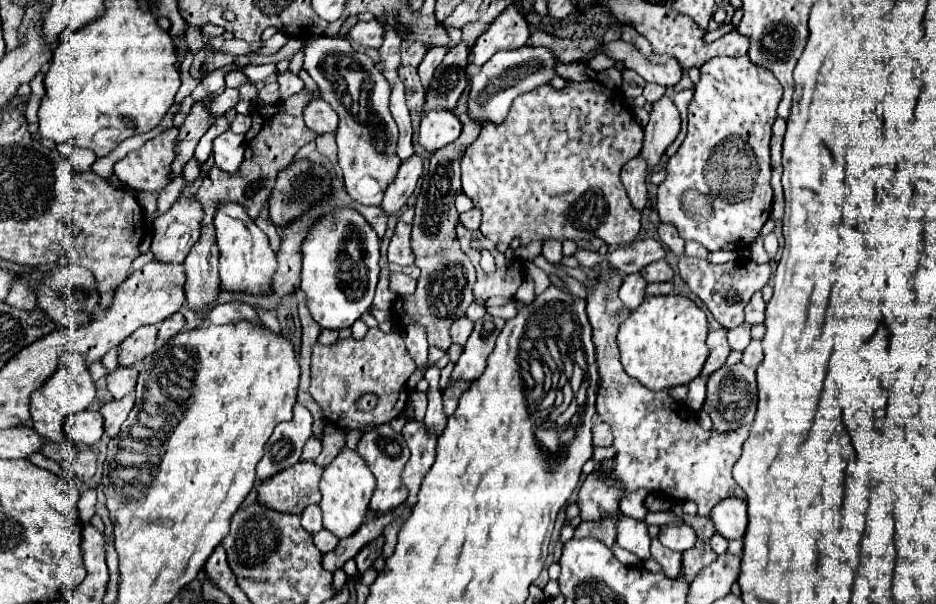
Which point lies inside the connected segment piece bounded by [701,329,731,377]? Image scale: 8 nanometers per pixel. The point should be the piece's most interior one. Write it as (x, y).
(717, 342)

